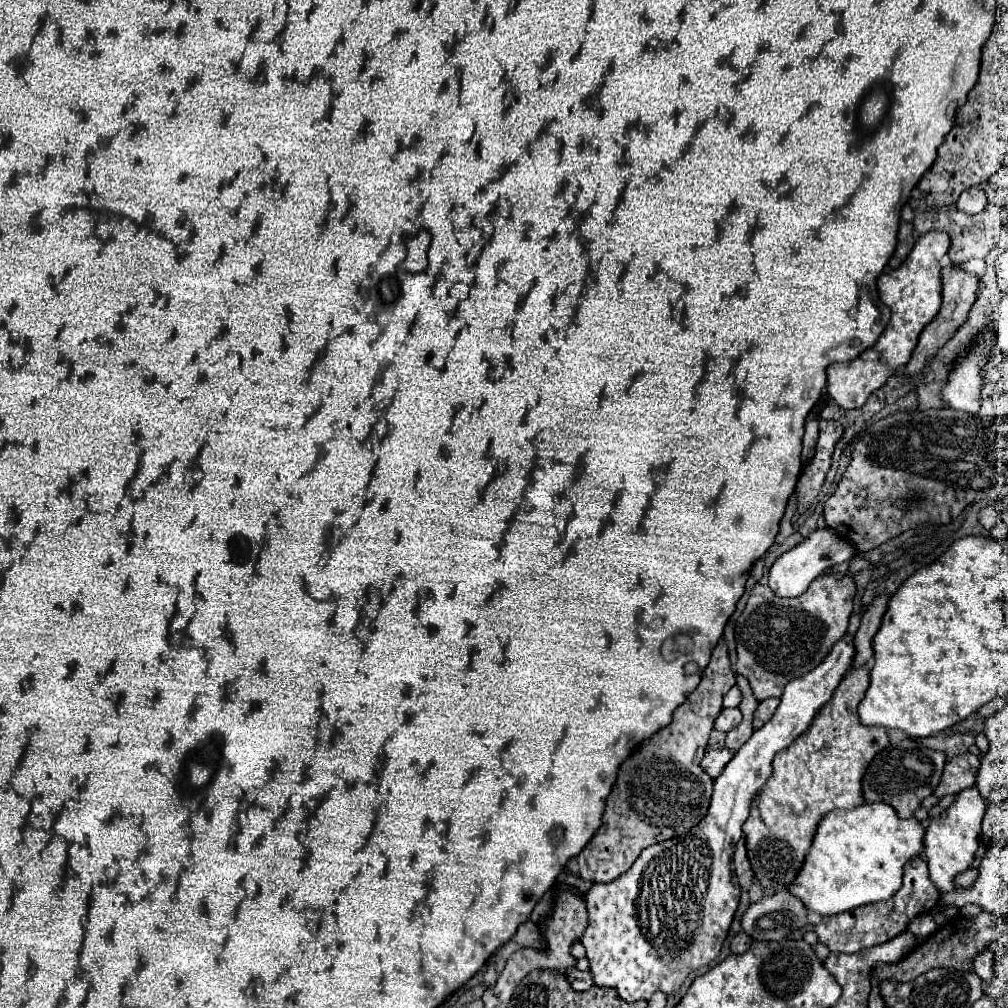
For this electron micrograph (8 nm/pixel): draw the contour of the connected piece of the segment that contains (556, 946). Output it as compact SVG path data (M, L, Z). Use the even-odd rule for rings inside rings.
M559 885L559 891L553 893L553 911L537 925L545 947L543 949L533 949L533 947L523 947L519 951L515 951L507 963L505 969L501 971L497 983L495 983L495 995L501 1001L509 1001L511 993L515 991L515 987L519 985L519 981L523 981L523 977L527 977L527 973L535 971L535 969L555 969L555 971L563 971L569 973L577 967L577 959L571 955L571 947L575 941L579 941L579 937L585 933L587 929L587 905L583 901L583 895L577 895L569 889L569 885Z

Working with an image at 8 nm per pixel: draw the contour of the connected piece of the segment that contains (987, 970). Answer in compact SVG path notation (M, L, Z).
M985 949L985 953L981 953L981 957L977 957L975 961L975 973L985 981L991 983L997 979L997 971L995 971L995 955L991 949Z

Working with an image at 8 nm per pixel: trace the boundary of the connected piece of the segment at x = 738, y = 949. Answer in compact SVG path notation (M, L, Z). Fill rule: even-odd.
M737 933L731 941L731 951L733 953L745 953L751 947L751 943L753 943L751 937L747 937L745 933Z

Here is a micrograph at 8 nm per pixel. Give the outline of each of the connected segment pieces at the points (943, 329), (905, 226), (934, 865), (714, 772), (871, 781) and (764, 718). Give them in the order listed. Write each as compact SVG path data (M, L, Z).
M943 269L942 275L942 304L937 317L923 329L921 337L919 337L919 343L913 351L913 357L911 361L905 365L905 373L907 375L917 375L923 371L923 367L935 357L935 353L953 337L953 333L965 323L967 319L967 313L971 309L971 305L975 303L977 299L977 291L979 291L979 277L971 275L971 273L965 273L961 269Z
M901 223L897 249L895 249L893 257L889 259L889 269L897 269L897 267L905 261L907 253L913 249L913 245L915 245L915 235L913 235L913 231L915 231L915 229L913 229L911 223Z
M975 787L965 789L957 795L955 803L943 811L937 819L933 819L927 827L925 835L925 857L929 865L929 877L939 893L949 893L955 889L955 877L971 867L975 859L975 851L981 843L981 821L985 817L987 803L981 799Z
M709 749L701 761L701 767L715 779L723 771L723 767L731 761L733 755L735 755L733 749Z
M907 737L907 739L899 741L897 745L889 745L881 753L877 753L875 759L871 761L871 765L865 773L865 779L863 779L865 801L867 803L885 801L895 807L899 817L909 819L909 817L913 817L915 809L921 807L923 799L933 795L935 787L941 781L943 767L945 767L945 753L921 747L921 743L917 739Z
M771 697L771 699L765 699L759 703L759 707L755 709L755 719L753 719L753 727L755 729L761 727L761 725L765 725L771 719L779 701L779 698Z

